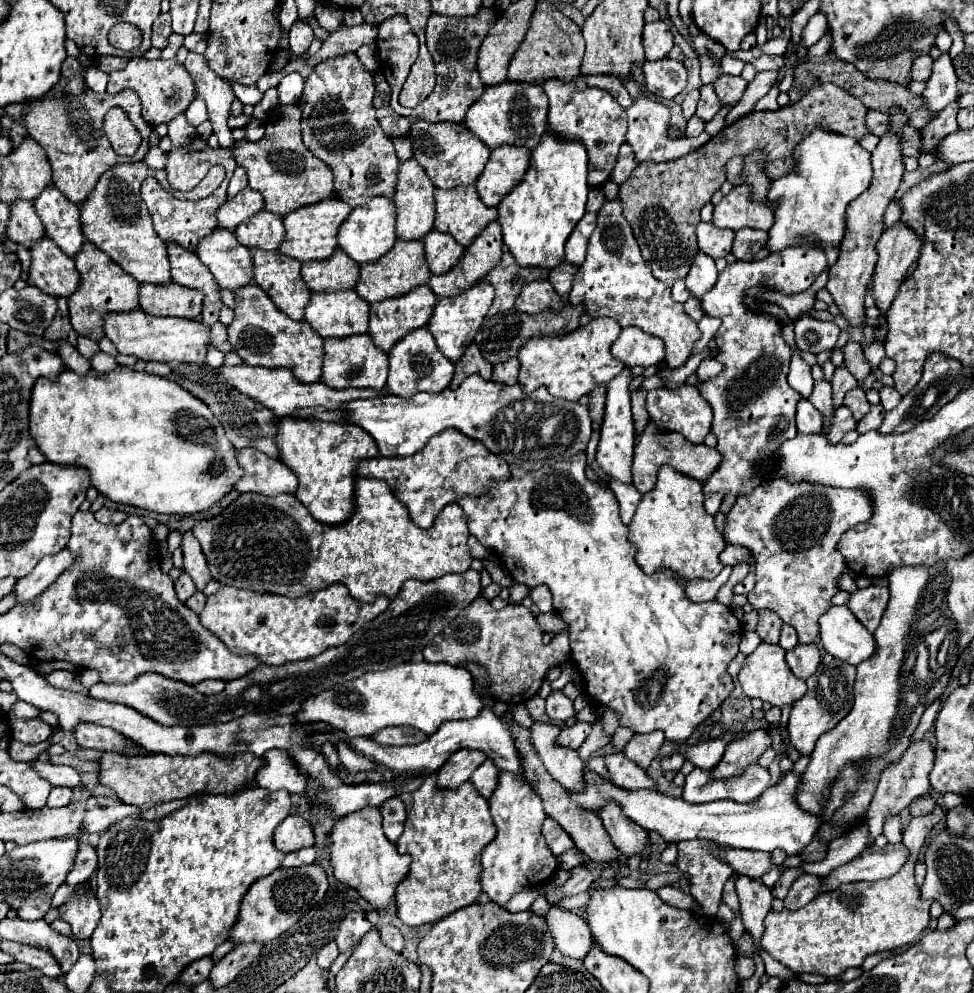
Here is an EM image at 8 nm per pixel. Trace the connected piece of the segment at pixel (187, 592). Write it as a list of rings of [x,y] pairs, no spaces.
[[[183,571],[181,577],[175,581],[175,591],[177,591],[177,597],[179,597],[181,601],[187,601],[187,599],[197,591],[197,587],[195,587],[193,579]]]

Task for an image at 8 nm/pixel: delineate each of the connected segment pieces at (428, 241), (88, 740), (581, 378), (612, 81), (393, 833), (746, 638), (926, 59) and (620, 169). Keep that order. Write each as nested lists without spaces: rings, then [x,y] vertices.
[[[437,229],[429,231],[429,235],[425,235],[423,239],[425,245],[425,259],[429,265],[431,273],[447,273],[453,265],[457,265],[457,261],[461,259],[465,247],[461,247],[453,237],[449,237],[447,233],[441,233]]]
[[[83,723],[77,727],[75,735],[77,735],[77,743],[81,747],[89,747],[89,749],[111,751],[111,753],[119,753],[119,755],[123,755],[127,749],[143,751],[141,745],[131,743],[131,739],[125,739],[125,735],[121,735],[119,731],[113,731],[109,727],[101,727],[101,725]]]
[[[597,317],[565,335],[543,335],[529,339],[525,345],[521,345],[521,351],[517,353],[517,359],[521,363],[519,385],[527,393],[545,385],[553,397],[577,401],[579,397],[587,395],[593,385],[607,383],[625,367],[609,351],[619,331],[621,325],[615,319]]]
[[[579,75],[577,79],[583,79],[589,87],[599,87],[599,89],[609,91],[621,107],[629,107],[633,103],[633,99],[627,93],[627,89],[623,87],[621,79],[615,75]]]
[[[391,797],[381,805],[383,811],[383,831],[385,837],[395,843],[399,839],[399,835],[403,833],[403,823],[405,823],[405,805],[399,797]]]
[[[745,631],[741,636],[739,651],[745,655],[751,654],[761,643],[761,639],[756,631]]]
[[[929,55],[917,57],[911,67],[911,79],[913,81],[927,81],[931,75],[931,63],[933,63],[933,59]]]
[[[623,143],[621,149],[619,149],[619,155],[617,155],[617,163],[611,171],[611,181],[621,185],[629,175],[631,171],[635,169],[635,157],[633,157],[633,149],[629,143]]]

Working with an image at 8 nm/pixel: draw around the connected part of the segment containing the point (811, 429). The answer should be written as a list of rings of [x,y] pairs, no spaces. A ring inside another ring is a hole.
[[[807,399],[797,403],[797,431],[799,433],[819,433],[823,429],[823,415]]]

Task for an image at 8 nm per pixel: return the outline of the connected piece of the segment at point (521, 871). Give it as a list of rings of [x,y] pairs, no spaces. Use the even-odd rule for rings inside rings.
[[[501,771],[499,785],[493,791],[493,797],[489,799],[489,805],[497,827],[497,837],[481,853],[483,871],[479,875],[479,883],[481,891],[489,897],[491,903],[505,907],[519,891],[527,887],[537,889],[545,885],[559,865],[557,857],[549,851],[545,837],[541,835],[541,823],[547,817],[543,811],[541,797],[529,785],[525,785],[511,773]]]

